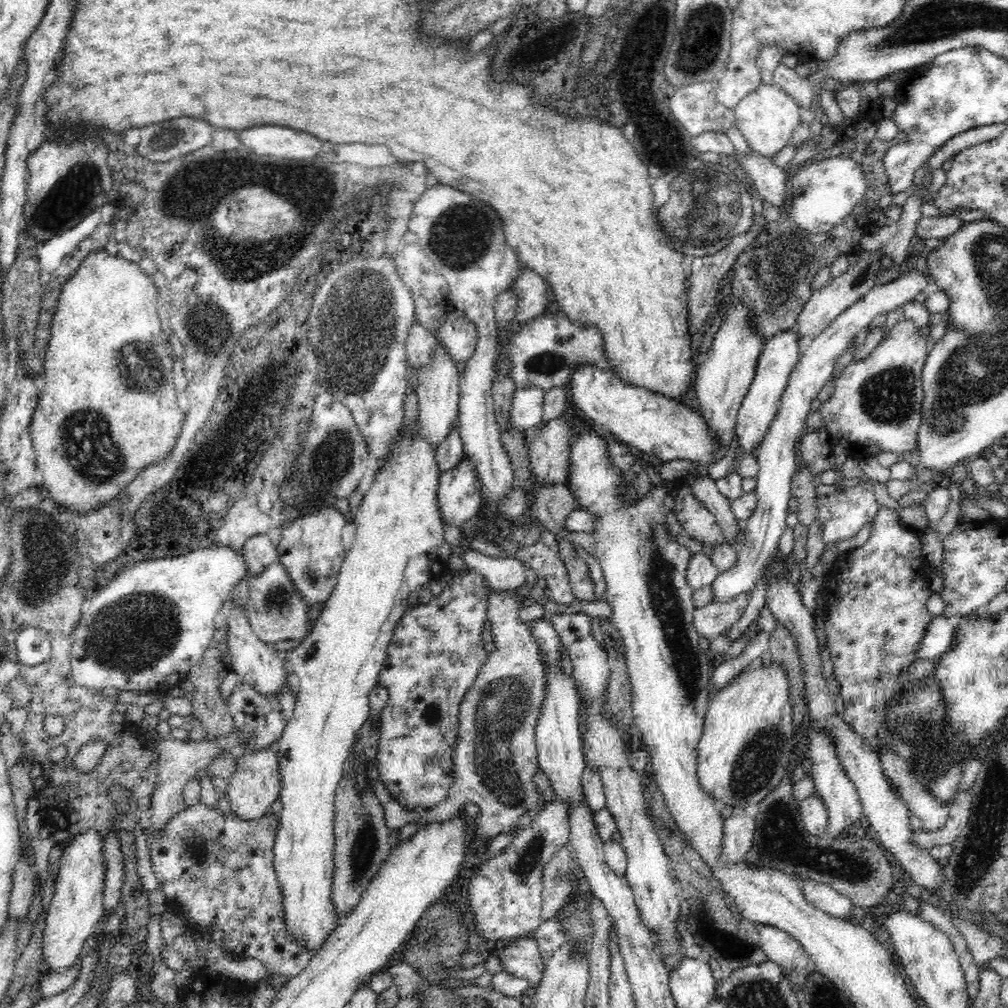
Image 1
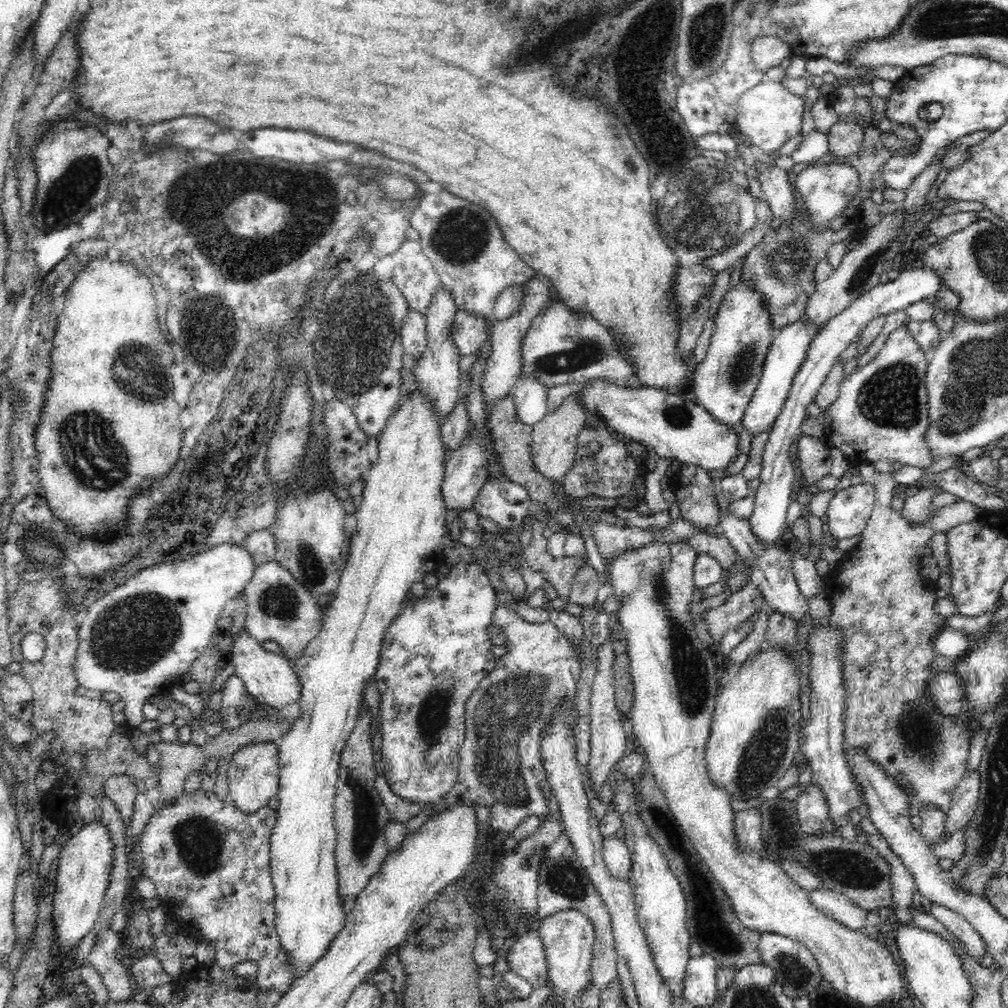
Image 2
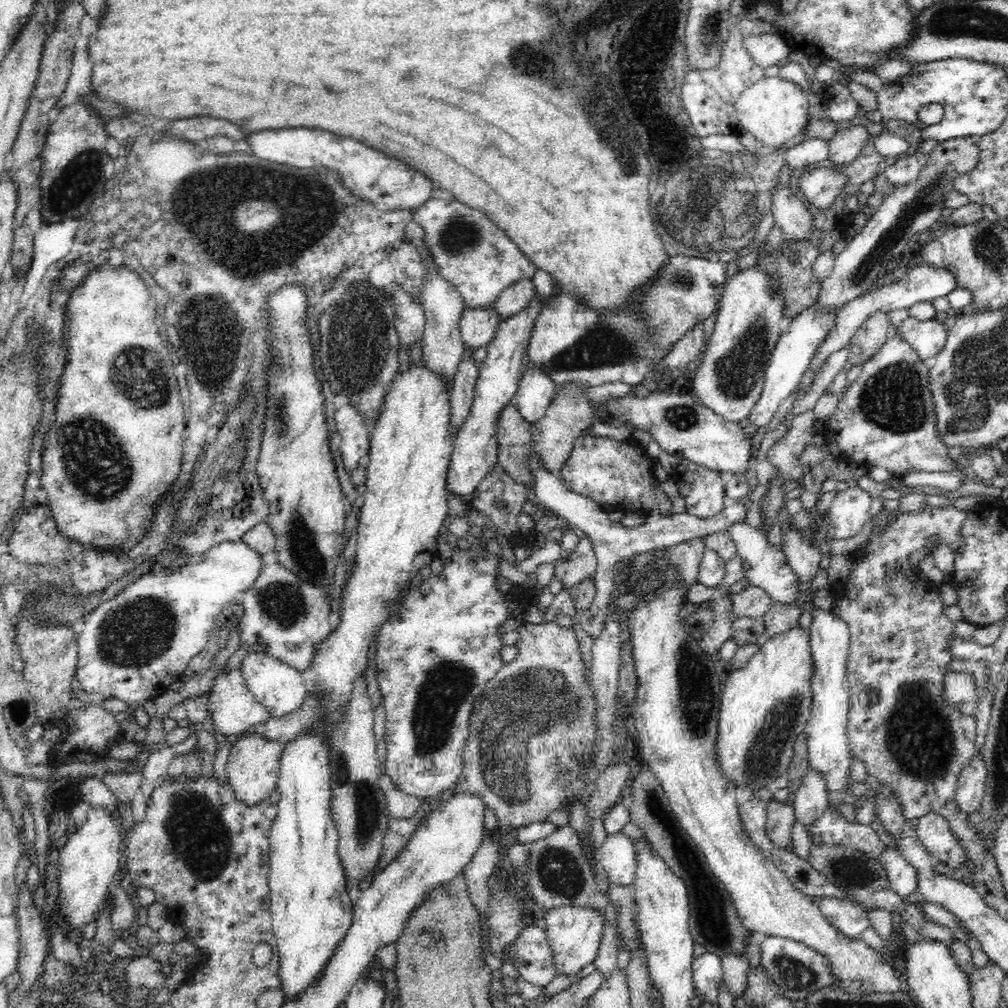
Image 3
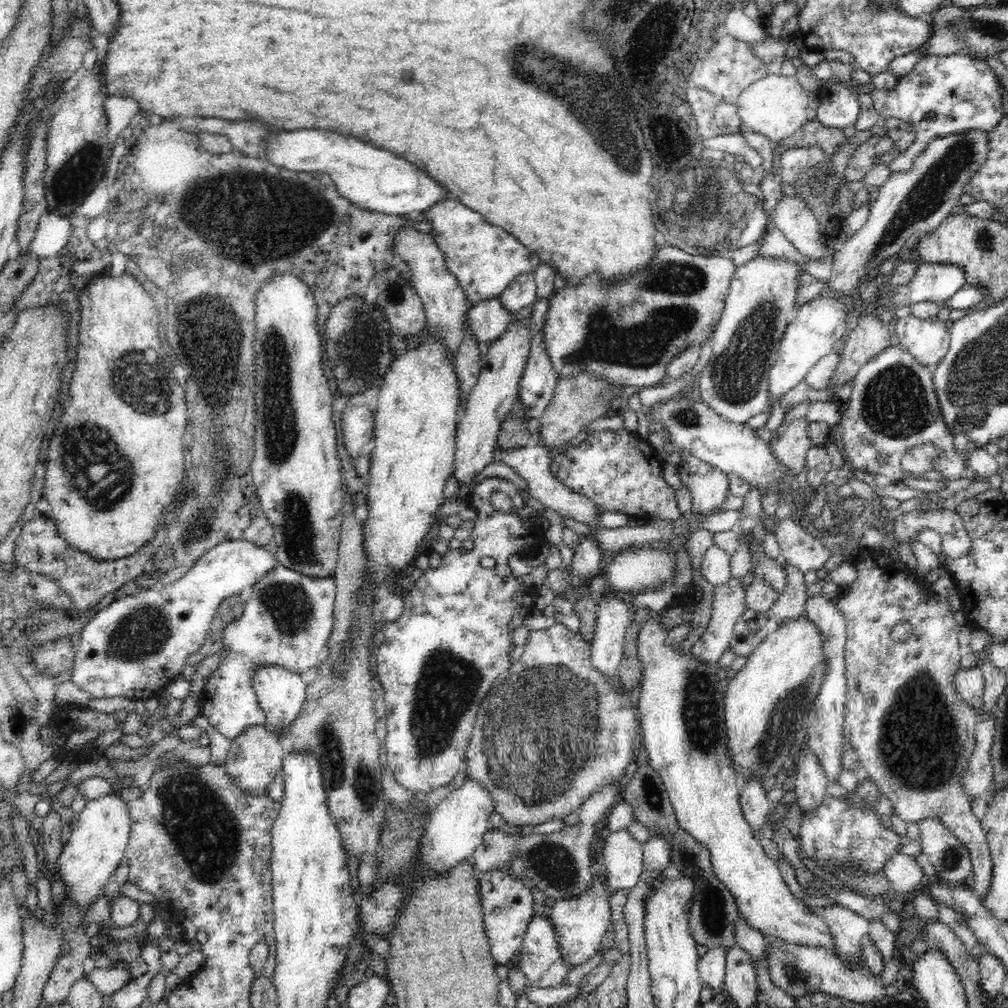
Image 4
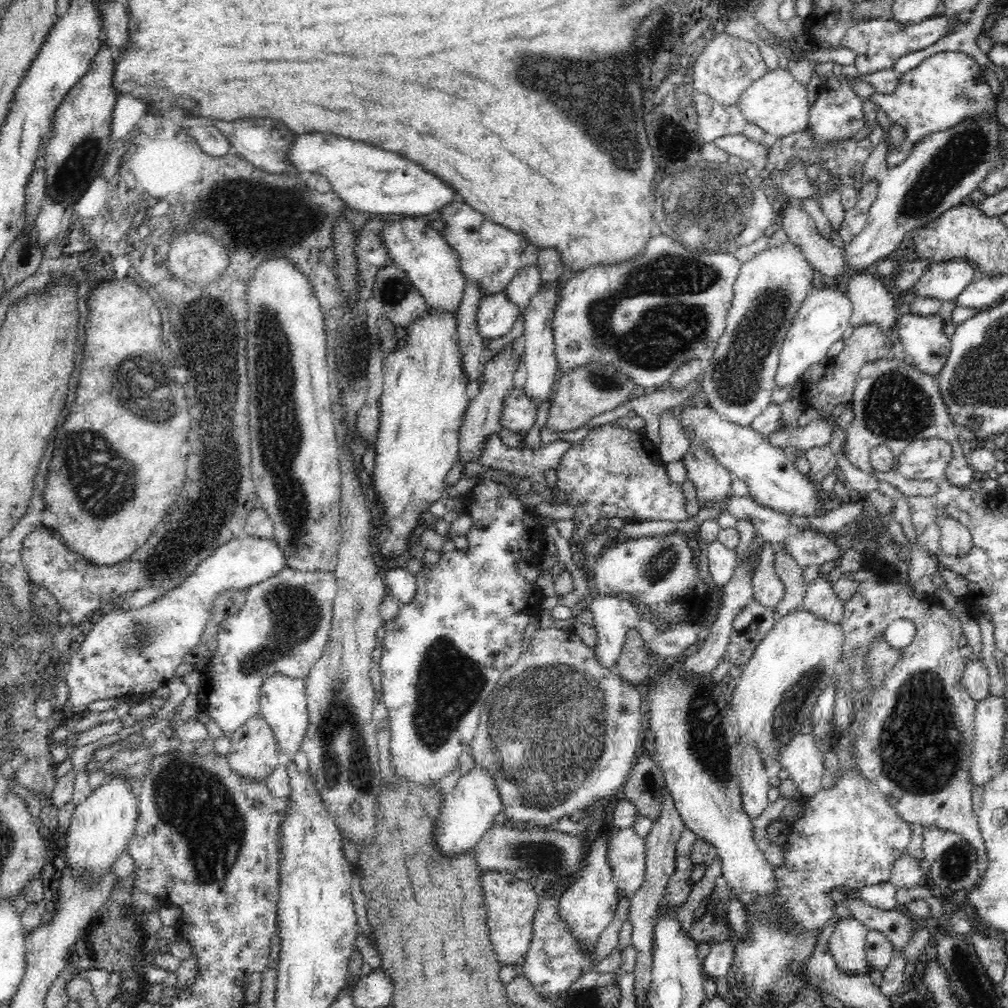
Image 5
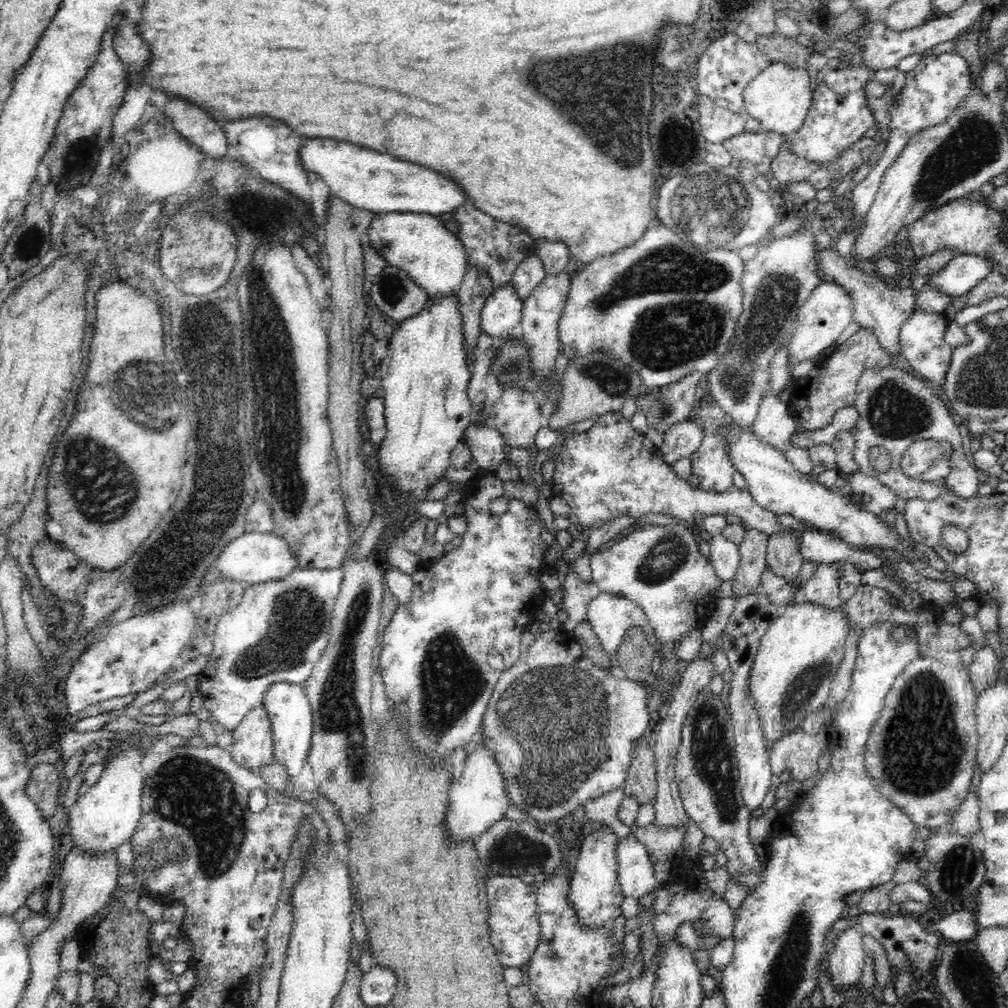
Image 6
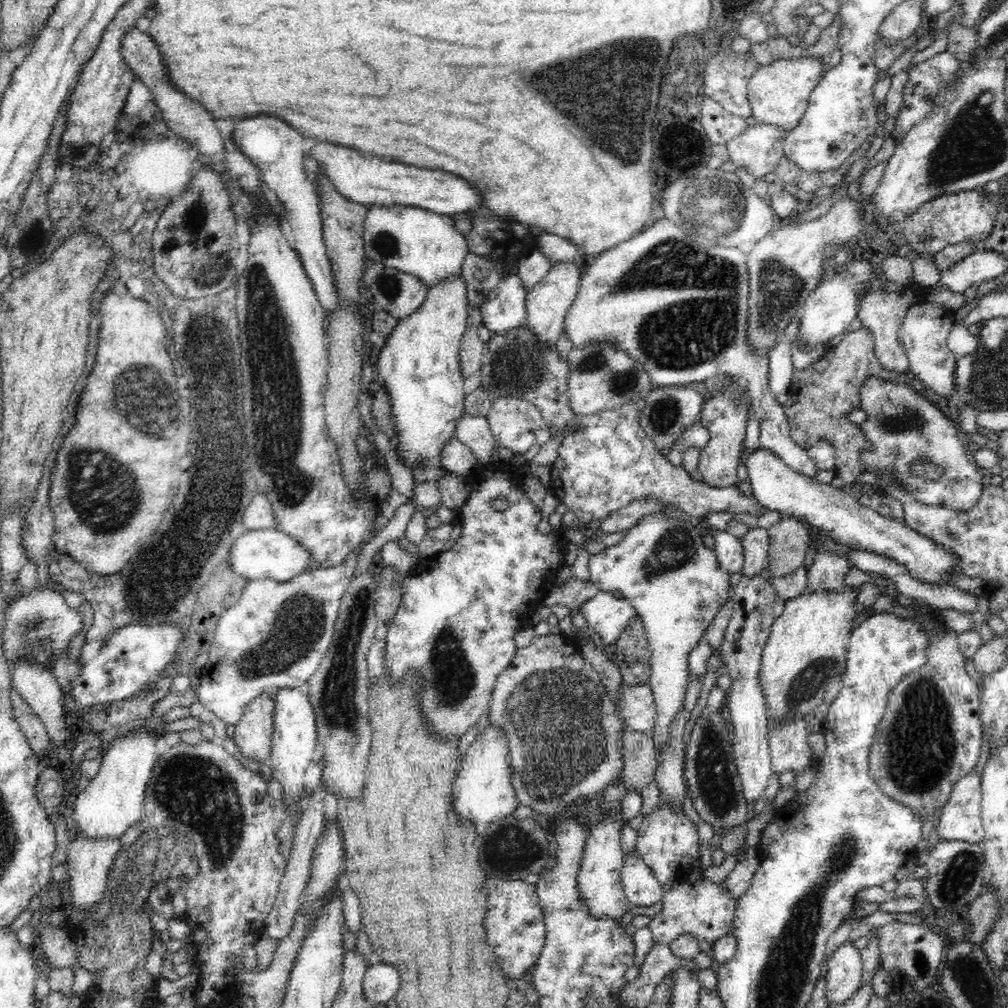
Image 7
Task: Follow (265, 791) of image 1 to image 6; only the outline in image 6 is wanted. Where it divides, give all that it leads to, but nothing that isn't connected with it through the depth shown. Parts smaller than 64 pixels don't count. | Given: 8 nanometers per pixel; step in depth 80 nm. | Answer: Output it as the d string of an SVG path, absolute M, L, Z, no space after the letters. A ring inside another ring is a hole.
M262 703L252 708L232 733L230 751L236 764L254 771L273 763L273 732Z

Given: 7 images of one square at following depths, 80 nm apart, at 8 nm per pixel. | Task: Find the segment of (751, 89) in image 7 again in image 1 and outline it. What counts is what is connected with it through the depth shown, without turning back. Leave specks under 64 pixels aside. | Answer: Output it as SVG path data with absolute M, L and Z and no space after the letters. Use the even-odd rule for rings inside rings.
M762 84L758 89L750 92L735 110L735 126L746 139L748 147L755 153L765 157L774 156L789 144L796 128L805 119L805 111L798 102L788 95L778 85Z

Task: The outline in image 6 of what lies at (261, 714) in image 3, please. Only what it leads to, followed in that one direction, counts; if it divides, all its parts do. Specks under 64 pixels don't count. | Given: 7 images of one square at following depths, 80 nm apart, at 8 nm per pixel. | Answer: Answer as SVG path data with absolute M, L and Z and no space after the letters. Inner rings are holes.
M342 568L333 570L298 569L282 580L270 580L246 587L242 603L224 614L217 623L214 648L204 671L199 674L198 693L220 730L233 731L276 682L304 685L320 660L331 635L335 603L342 586Z

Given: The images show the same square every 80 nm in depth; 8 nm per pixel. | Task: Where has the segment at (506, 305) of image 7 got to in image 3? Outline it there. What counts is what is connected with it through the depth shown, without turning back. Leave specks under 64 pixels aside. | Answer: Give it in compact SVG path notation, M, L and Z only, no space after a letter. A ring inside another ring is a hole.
M493 306L464 309L459 320L459 331L465 350L475 350L490 344L500 322L502 318Z

